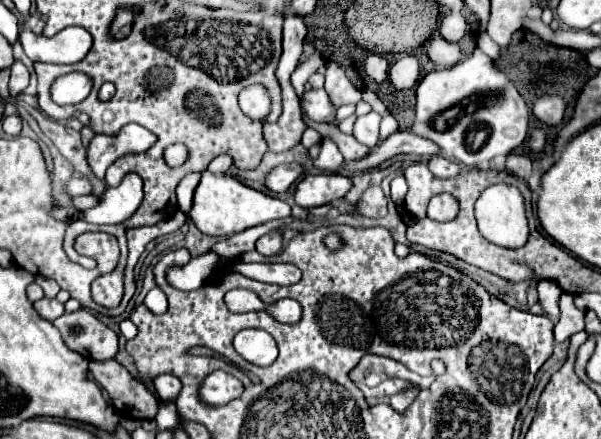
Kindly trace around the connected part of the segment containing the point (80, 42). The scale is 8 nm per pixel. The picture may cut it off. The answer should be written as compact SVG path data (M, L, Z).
M67 27L55 37L21 31L19 41L31 61L53 64L73 64L81 61L91 49L91 35L81 27Z

